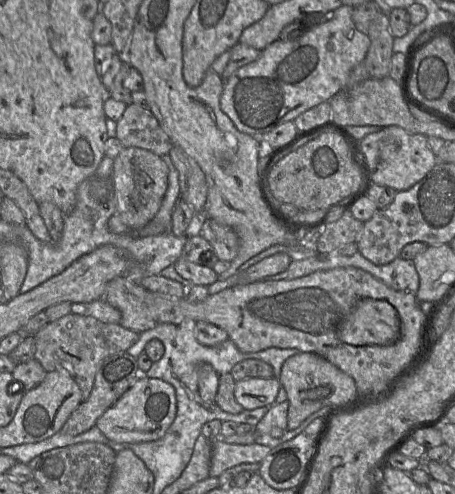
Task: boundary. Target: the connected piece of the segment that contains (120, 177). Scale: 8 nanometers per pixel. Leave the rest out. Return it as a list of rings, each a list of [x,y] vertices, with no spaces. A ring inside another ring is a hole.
[[[123,148],[114,159],[112,183],[115,211],[130,232],[148,225],[158,213],[168,186],[168,168],[162,158],[141,148]]]

